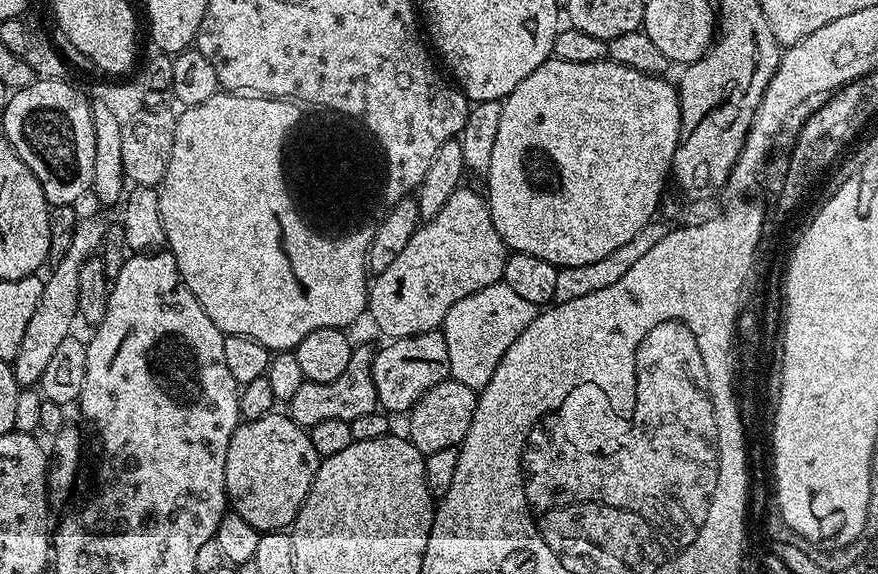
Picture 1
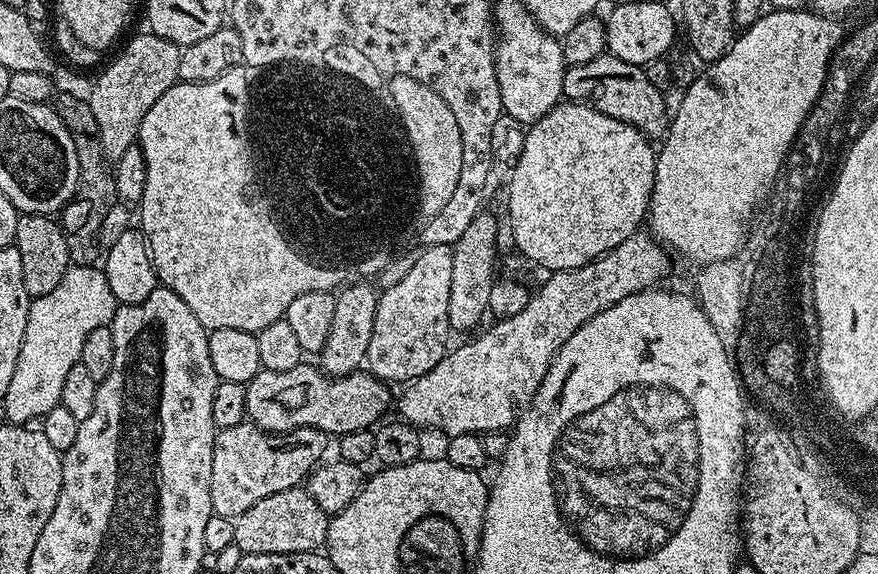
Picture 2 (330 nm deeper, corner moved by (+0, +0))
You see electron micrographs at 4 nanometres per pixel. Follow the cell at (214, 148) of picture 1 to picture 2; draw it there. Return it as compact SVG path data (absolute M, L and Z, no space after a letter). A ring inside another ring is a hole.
M233 68L226 70L214 82L202 82L201 84L185 84L177 82L154 106L150 106L146 118L142 118L142 126L138 137L138 145L145 155L146 182L145 193L138 203L138 224L148 241L148 253L152 256L152 265L156 271L156 279L163 287L174 290L186 306L190 306L194 318L202 322L206 330L214 328L229 328L230 330L246 330L247 332L261 332L266 326L284 319L284 312L298 298L298 294L310 294L310 290L322 290L330 292L339 289L342 284L341 273L333 269L330 272L320 272L320 268L313 268L307 272L302 261L297 256L292 256L292 251L284 248L284 240L275 236L274 230L270 230L268 216L263 216L260 204L252 201L252 188L250 187L250 166L246 162L246 146L244 144L244 72L235 72Z

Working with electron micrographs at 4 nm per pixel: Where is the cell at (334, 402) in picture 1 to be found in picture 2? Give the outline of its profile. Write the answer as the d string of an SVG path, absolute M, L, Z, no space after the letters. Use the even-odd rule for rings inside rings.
M251 422L217 431L214 458L210 462L210 502L215 515L235 521L250 506L282 490L303 485L313 468L325 459L328 433L317 428L299 428L289 432L263 432Z

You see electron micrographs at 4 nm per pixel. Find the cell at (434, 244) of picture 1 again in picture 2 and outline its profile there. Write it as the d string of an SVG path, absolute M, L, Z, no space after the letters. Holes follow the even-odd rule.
M430 244L424 253L416 256L414 266L394 286L379 293L378 310L374 314L374 334L370 334L370 350L366 361L367 371L389 385L407 385L417 380L422 374L434 370L440 359L449 351L447 344L450 329L448 311L450 310L450 273L454 258L451 247L447 244Z

